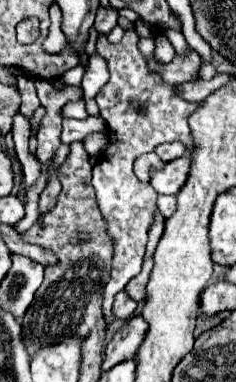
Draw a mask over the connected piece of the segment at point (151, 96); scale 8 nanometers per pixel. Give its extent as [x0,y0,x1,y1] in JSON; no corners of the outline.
[93,30,201,322]

